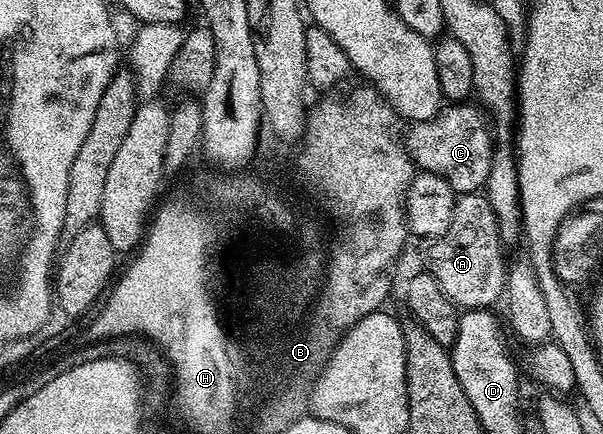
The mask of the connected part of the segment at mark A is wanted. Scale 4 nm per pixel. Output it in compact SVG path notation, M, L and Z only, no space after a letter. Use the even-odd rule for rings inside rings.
M479 192L465 193L457 196L456 206L452 212L452 225L444 232L444 236L435 238L428 249L427 272L436 278L438 287L452 300L457 310L488 309L504 295L504 284L508 278L508 266L506 256L500 248L500 228L496 222L494 211L488 205L488 198Z

